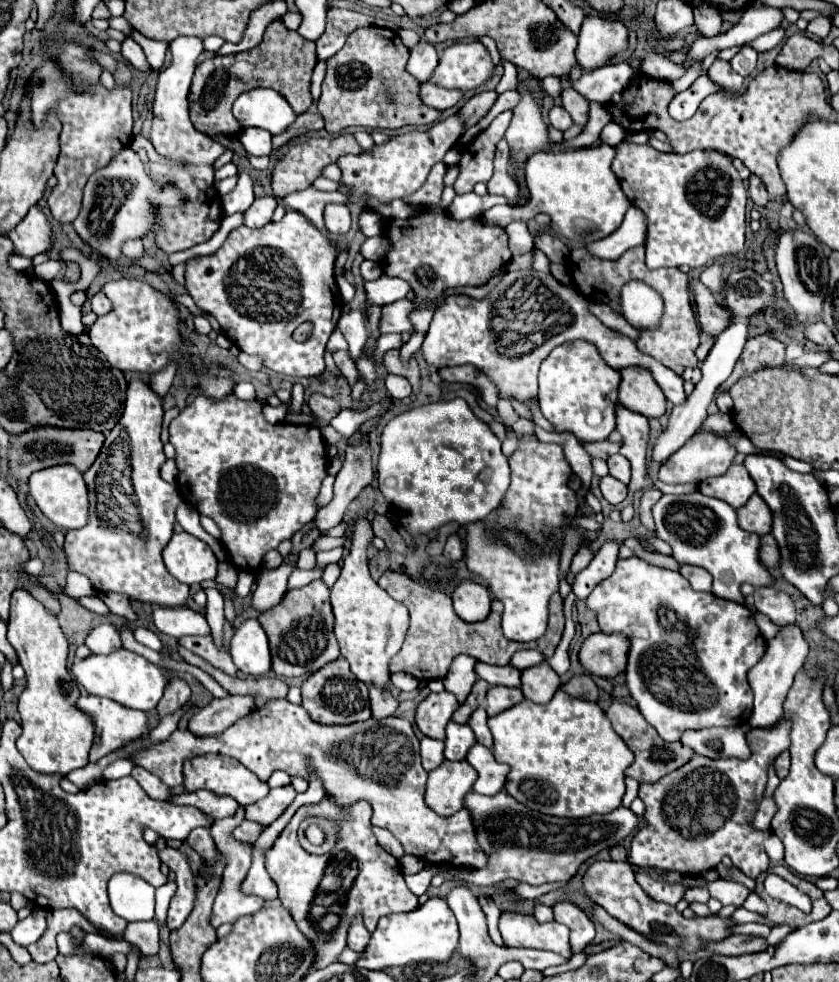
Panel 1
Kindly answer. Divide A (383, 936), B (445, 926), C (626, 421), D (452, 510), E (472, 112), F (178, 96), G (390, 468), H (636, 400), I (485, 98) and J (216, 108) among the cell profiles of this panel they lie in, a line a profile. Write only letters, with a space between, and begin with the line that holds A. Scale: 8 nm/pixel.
A B
C
D G
E I
F
H
J

